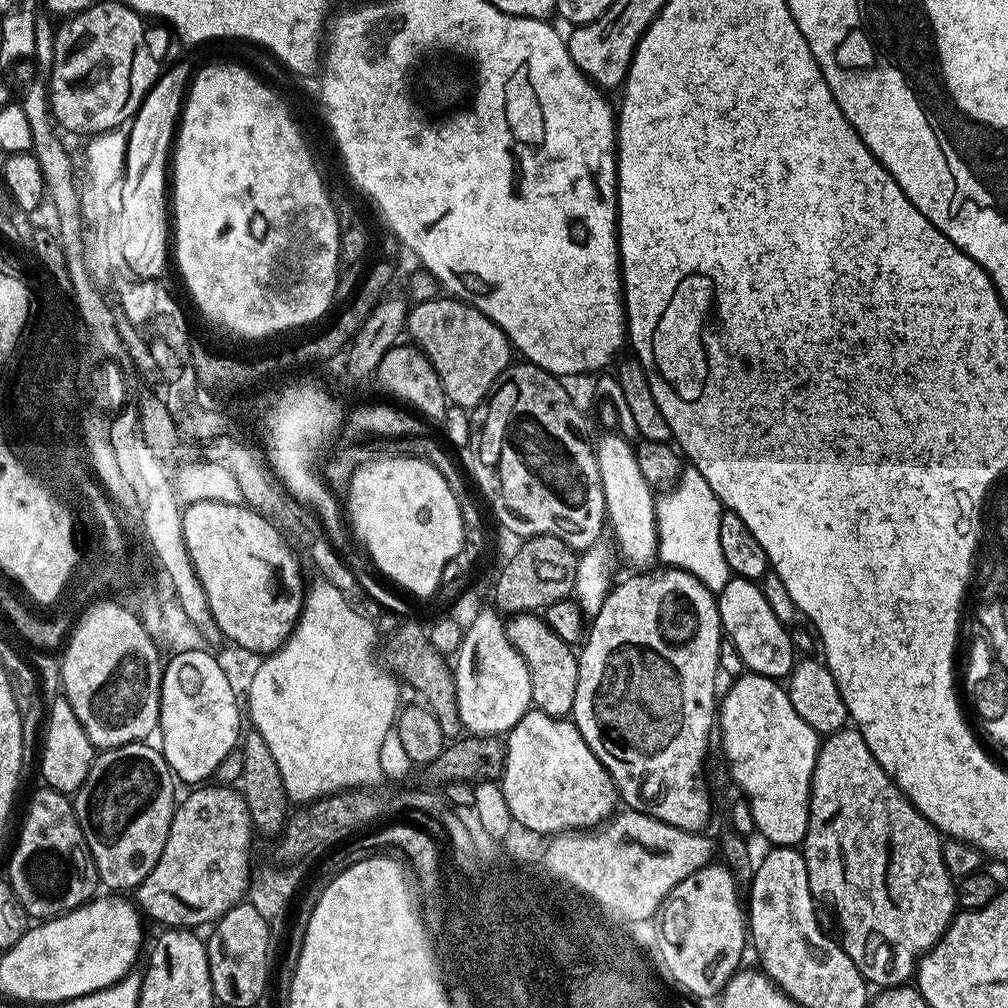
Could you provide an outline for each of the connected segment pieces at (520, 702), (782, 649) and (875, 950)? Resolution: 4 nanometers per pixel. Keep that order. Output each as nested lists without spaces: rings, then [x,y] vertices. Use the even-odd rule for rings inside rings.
[[[488,608],[473,615],[472,625],[464,630],[460,649],[454,653],[458,718],[463,731],[476,738],[496,738],[499,732],[508,733],[533,707],[530,670],[510,638],[506,638],[501,615]]]
[[[730,578],[718,593],[720,606],[720,626],[723,635],[738,646],[742,662],[749,673],[773,678],[787,677],[794,663],[792,632],[782,622],[778,622],[770,602],[766,602],[763,587],[754,580]]]
[[[845,726],[823,737],[812,775],[812,797],[808,800],[808,829],[802,841],[808,885],[812,891],[813,900],[819,902],[823,907],[825,904],[826,907],[832,908],[833,914],[840,919],[840,932],[844,935],[844,940],[842,939],[844,953],[854,962],[854,966],[858,966],[858,970],[869,985],[876,987],[877,984],[877,989],[880,990],[907,985],[913,979],[914,969],[919,965],[920,957],[941,940],[944,931],[952,923],[952,918],[958,911],[957,881],[948,872],[946,862],[942,858],[943,849],[942,833],[908,800],[904,791],[892,781],[891,776],[886,774],[886,770],[882,770],[874,754],[870,754],[870,746],[866,746],[866,738],[860,733],[859,728]]]

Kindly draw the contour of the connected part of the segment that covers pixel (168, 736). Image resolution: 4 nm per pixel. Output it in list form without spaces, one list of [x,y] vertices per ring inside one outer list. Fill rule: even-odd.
[[[177,651],[174,656],[163,665],[160,678],[158,744],[173,777],[196,786],[207,781],[228,754],[237,751],[242,740],[242,714],[235,702],[233,677],[222,670],[211,651]]]

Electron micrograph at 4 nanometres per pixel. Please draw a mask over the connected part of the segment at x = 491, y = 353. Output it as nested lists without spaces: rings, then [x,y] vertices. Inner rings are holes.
[[[437,298],[411,305],[406,332],[412,335],[411,343],[434,366],[445,397],[455,407],[465,410],[485,403],[497,378],[505,372],[514,356],[508,335],[489,316],[455,298]]]

